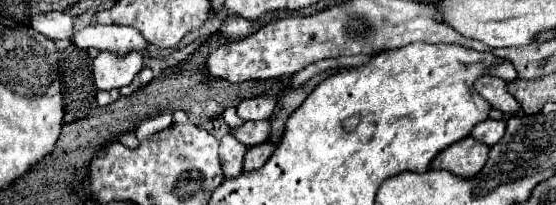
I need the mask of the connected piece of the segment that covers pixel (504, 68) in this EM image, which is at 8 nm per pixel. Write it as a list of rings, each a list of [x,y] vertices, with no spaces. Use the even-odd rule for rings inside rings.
[[[501,61],[497,65],[489,65],[487,73],[489,75],[497,75],[497,77],[501,77],[505,81],[511,81],[511,79],[517,77],[517,73],[515,73],[515,69],[513,69],[513,65],[509,61]]]

